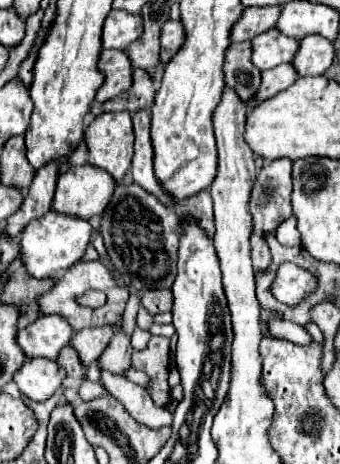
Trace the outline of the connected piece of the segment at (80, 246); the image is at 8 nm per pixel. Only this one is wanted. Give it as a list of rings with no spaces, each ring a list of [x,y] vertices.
[[[44,214],[44,218],[32,220],[20,238],[20,260],[26,266],[28,274],[34,278],[58,278],[64,270],[76,264],[90,242],[92,226],[88,222],[80,222],[80,218],[64,218],[62,214]]]

